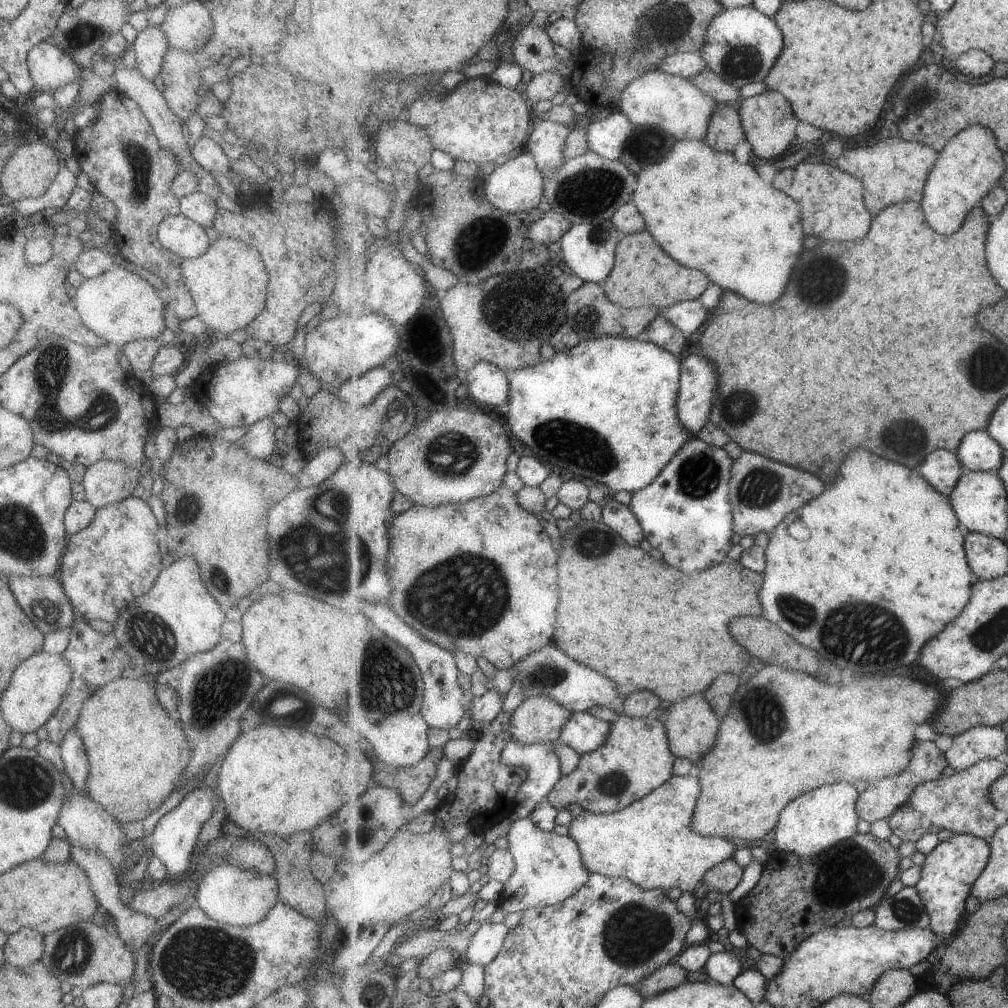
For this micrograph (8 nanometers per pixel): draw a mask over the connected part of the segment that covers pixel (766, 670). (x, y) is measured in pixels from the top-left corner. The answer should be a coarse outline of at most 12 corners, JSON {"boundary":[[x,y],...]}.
{"boundary":[[765,665],[699,764],[693,832],[899,776],[941,693]]}

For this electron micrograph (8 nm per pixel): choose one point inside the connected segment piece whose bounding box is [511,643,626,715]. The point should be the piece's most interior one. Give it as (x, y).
(550, 672)

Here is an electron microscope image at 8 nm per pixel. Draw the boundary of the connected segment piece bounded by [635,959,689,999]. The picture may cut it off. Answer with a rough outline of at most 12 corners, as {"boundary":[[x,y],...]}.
{"boundary":[[676,959],[641,980],[643,998],[679,988],[688,970]]}

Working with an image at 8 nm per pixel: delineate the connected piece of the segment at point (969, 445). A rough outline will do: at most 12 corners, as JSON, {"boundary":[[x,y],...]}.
{"boundary":[[986,429],[969,432],[957,456],[964,469],[997,473],[1004,449]]}

